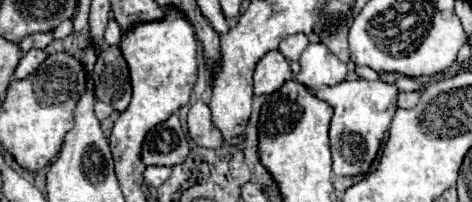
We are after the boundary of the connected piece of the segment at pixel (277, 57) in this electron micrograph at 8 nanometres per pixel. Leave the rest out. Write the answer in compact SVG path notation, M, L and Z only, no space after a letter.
M272 50L256 66L254 94L256 96L272 94L290 78L292 78L292 70L290 70L288 60L280 54L280 50Z

